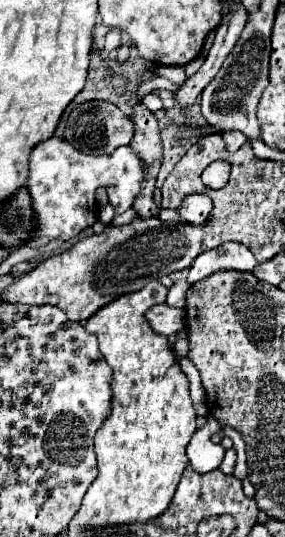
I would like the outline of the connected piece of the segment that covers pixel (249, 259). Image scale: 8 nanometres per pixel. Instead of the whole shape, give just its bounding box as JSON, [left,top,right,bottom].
[187,242,257,284]

